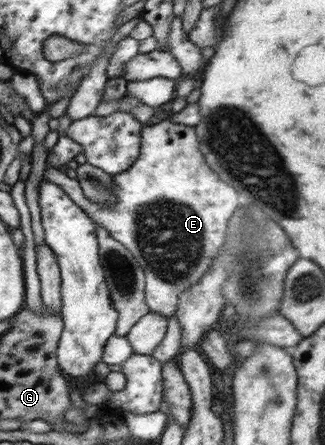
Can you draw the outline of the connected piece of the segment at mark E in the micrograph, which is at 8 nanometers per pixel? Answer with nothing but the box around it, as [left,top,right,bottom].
[43,119,244,318]

